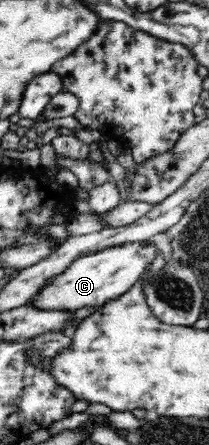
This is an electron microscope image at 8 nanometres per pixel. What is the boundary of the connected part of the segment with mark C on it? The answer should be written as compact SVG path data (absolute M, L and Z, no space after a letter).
M135 241L79 257L51 283L47 283L35 297L32 297L30 305L43 311L51 311L51 309L77 311L83 307L102 306L127 293L141 281L141 275L145 273L145 269L149 269L157 255L157 250L152 241Z

